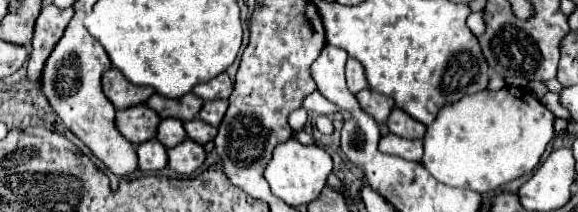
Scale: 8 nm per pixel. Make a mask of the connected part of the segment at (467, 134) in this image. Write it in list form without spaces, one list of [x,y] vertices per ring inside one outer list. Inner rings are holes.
[[[502,88],[496,92],[482,90],[460,98],[458,102],[444,106],[438,118],[428,126],[424,136],[424,156],[422,166],[442,184],[454,188],[470,188],[474,192],[490,192],[510,180],[520,178],[536,168],[546,144],[554,138],[554,114],[538,100],[534,100],[522,88]]]

